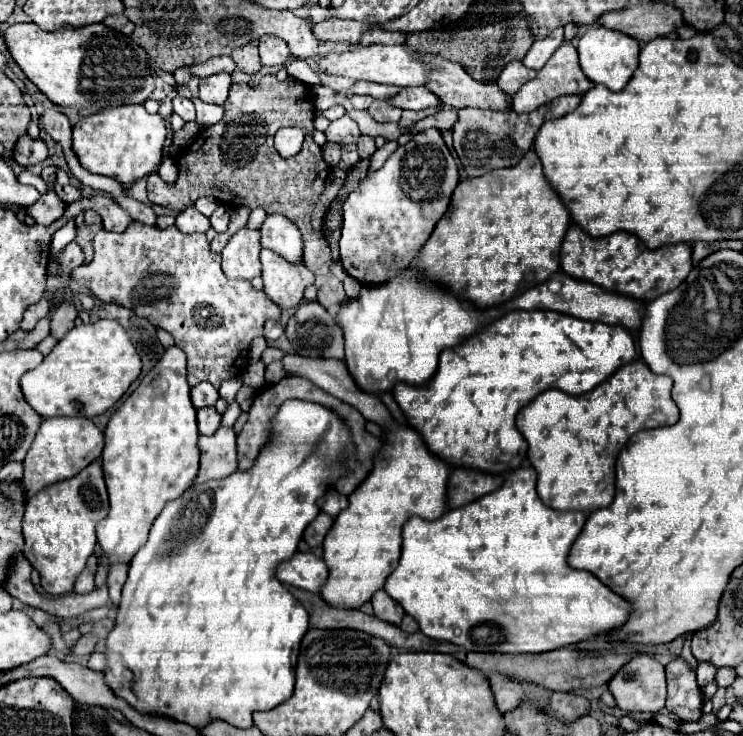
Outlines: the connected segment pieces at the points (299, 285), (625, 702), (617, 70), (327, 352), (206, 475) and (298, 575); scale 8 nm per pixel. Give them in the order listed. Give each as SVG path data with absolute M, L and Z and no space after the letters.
M261 251L265 293L281 309L293 309L303 301L303 291L315 281L315 275L305 265L291 265L275 251Z
M651 655L633 657L631 663L623 665L619 673L609 681L609 691L613 693L617 707L631 713L657 713L665 707L665 667Z
M593 25L579 39L577 51L579 51L579 61L581 61L583 73L593 83L607 85L611 91L621 91L629 83L629 79L631 79L631 75L633 75L633 71L637 69L637 63L639 63L639 41L635 41L633 37L629 37L625 33L605 29L601 25Z
M317 301L297 307L289 317L285 335L297 355L343 361L343 331Z
M219 427L211 437L199 437L201 461L199 473L195 477L197 483L223 479L237 471L237 449L235 449L235 433L233 429Z
M295 553L291 559L279 563L275 575L285 585L319 593L321 585L327 581L329 571L325 561L315 557L313 553Z

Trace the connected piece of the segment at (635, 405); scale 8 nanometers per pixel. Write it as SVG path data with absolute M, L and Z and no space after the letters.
M641 359L619 367L591 393L571 397L547 389L517 413L517 429L529 443L529 461L537 469L537 493L557 511L591 513L615 497L615 461L631 435L643 429L675 425L679 409L671 399L673 379L655 375Z

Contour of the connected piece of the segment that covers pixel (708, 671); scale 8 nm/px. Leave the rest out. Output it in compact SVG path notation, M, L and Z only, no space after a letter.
M698 663L696 677L699 687L703 688L715 680L718 668L710 663Z

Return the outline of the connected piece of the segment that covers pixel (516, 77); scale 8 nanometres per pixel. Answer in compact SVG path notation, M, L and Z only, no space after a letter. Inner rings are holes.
M511 61L499 75L497 79L497 85L507 93L507 95L515 95L523 83L527 83L527 77L529 81L535 79L535 71L529 69L529 75L527 75L527 67L521 63L521 61Z

